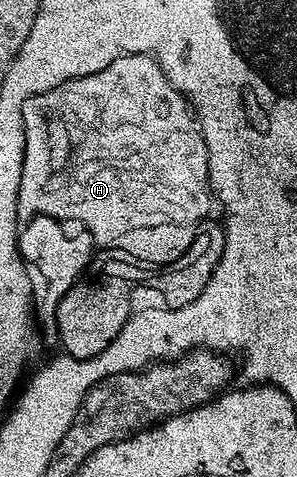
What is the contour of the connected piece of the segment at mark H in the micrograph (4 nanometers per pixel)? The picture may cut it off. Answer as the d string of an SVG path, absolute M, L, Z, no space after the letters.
M120 55L114 59L109 66L101 69L92 75L86 75L80 79L68 79L60 87L54 87L51 91L46 91L43 95L34 95L25 101L23 106L23 125L25 127L25 157L23 158L23 168L21 169L21 189L18 193L17 205L24 216L29 212L51 212L51 215L75 216L87 223L94 240L112 240L118 232L127 231L128 228L142 226L143 224L143 203L149 197L149 183L151 185L167 185L167 181L177 181L181 171L187 167L187 175L183 185L177 189L181 197L186 197L188 202L193 203L200 197L210 198L212 196L211 183L208 181L209 165L207 164L207 150L203 135L199 131L199 124L195 122L195 116L187 98L165 77L165 73L160 69L158 63L150 55Z

